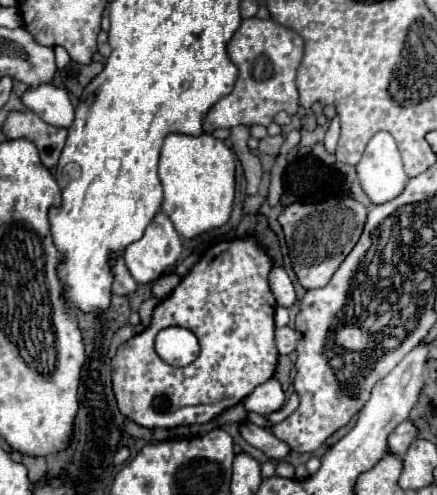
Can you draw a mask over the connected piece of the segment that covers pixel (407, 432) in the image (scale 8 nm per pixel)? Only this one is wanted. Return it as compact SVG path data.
M406 419L406 421L400 423L400 425L392 431L392 435L388 437L388 449L390 449L392 453L396 453L396 455L402 457L402 455L408 451L408 447L416 441L416 437L418 437L418 427L414 425L414 421Z

